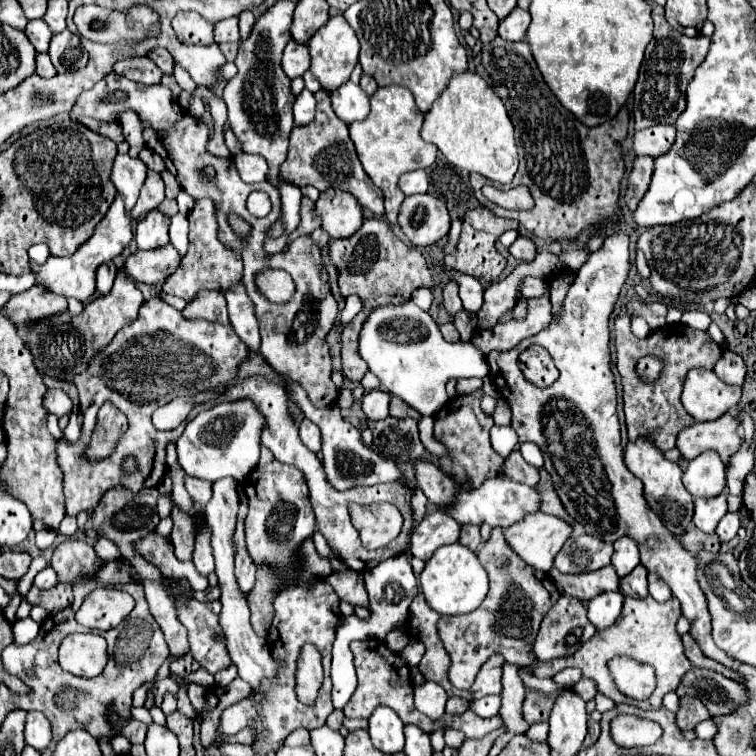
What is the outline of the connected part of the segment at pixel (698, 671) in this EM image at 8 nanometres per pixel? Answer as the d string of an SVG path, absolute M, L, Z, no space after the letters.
M691 668L689 674L681 678L677 696L701 698L711 716L715 716L715 714L729 714L741 702L745 702L745 688L719 672L705 668Z

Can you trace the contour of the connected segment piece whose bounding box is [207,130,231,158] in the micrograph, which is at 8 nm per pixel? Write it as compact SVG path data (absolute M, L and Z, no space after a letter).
M221 130L213 134L213 138L207 144L207 150L211 154L215 154L215 156L223 156L223 158L229 158L231 156L229 150L227 150L227 146L225 146L225 138L223 138L223 132Z

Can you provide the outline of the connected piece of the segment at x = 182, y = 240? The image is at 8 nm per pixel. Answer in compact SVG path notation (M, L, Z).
M179 212L171 218L169 234L171 234L171 244L179 250L181 256L185 256L187 246L189 246L189 242L187 242L187 216L185 214Z

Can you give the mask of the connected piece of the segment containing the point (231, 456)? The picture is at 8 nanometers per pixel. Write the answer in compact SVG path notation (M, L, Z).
M249 400L223 402L209 410L201 410L185 428L177 440L177 460L187 476L215 482L225 476L233 476L243 482L259 460L259 434L263 428L263 416Z

